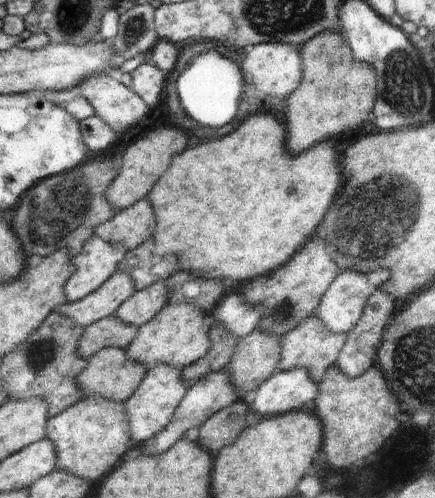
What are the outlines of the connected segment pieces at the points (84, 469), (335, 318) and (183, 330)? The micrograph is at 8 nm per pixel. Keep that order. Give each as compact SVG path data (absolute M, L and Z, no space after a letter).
M94 395L80 399L66 411L50 418L48 432L47 438L57 444L57 468L88 480L96 480L110 472L132 444L125 401Z
M389 268L378 269L372 272L360 272L356 269L348 269L340 272L338 278L334 280L322 302L318 306L316 316L332 331L337 333L347 333L352 331L363 318L363 312L372 294L382 284L391 278L393 272Z
M188 301L168 303L154 319L140 326L125 351L133 361L144 363L148 369L160 363L183 369L202 358L211 347L208 316L209 313Z

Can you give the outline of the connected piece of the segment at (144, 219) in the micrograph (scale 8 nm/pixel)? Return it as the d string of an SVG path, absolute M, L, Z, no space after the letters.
M144 198L131 207L118 210L114 218L97 228L96 237L122 243L127 250L131 250L152 237L154 230L156 218L152 205L148 198Z

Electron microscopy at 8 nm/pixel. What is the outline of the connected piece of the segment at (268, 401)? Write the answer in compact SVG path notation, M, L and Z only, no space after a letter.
M302 367L274 373L249 398L249 408L261 418L308 408L319 396L319 383Z

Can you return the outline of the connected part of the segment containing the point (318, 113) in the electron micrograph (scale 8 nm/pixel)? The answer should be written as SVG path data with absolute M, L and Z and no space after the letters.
M322 31L320 36L313 36L307 40L308 44L300 47L304 64L303 80L296 92L288 96L288 128L292 128L292 136L288 136L288 148L292 152L304 152L312 148L316 142L326 138L334 138L346 130L358 130L358 126L368 118L374 108L376 98L376 71L368 63L356 61L352 48L338 31Z

